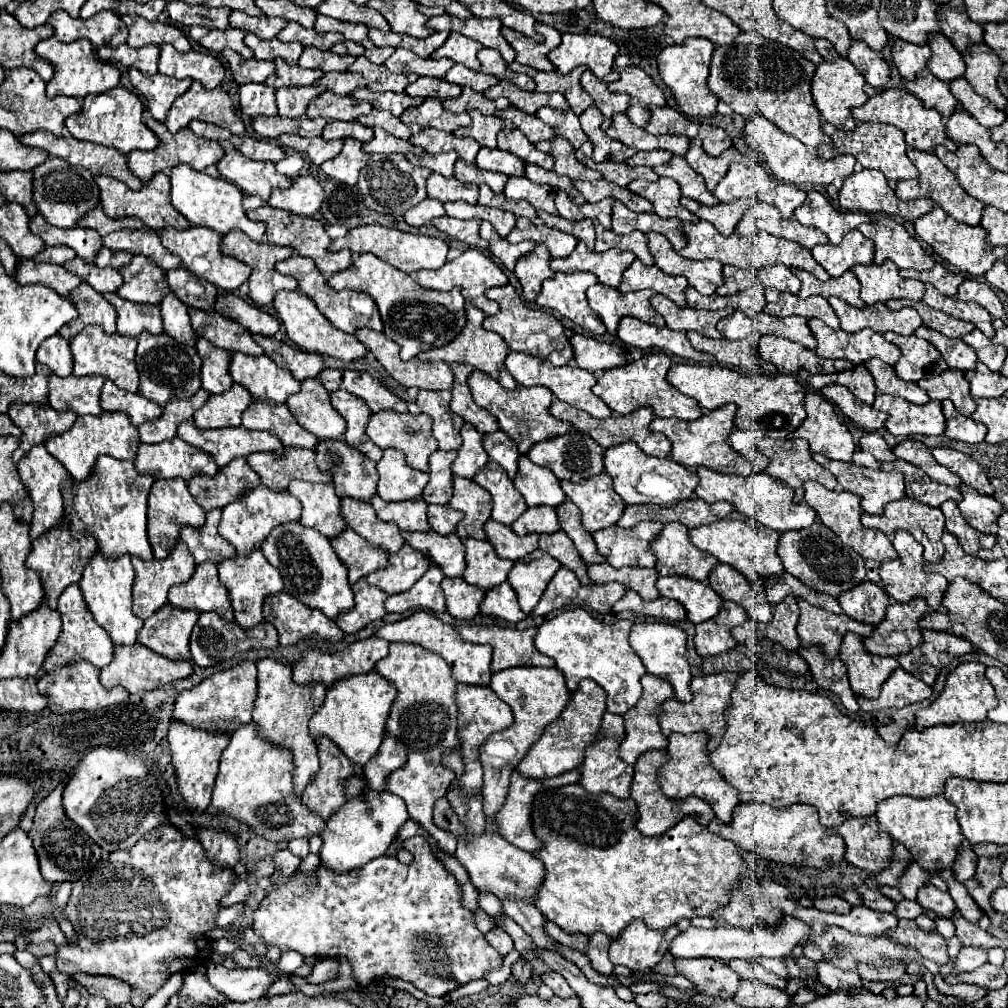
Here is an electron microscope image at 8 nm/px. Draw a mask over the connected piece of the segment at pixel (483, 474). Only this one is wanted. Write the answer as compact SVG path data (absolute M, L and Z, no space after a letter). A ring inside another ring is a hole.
M487 462L487 466L479 470L473 480L493 496L493 520L513 524L525 512L525 500L497 462Z

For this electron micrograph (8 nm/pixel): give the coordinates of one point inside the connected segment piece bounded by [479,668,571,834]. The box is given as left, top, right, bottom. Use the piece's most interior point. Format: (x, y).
(536, 695)

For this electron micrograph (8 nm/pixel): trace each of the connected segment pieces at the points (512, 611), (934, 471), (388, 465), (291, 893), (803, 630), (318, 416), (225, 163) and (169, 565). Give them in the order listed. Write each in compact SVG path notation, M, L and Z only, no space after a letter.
M503 582L501 586L497 586L485 594L485 600L481 604L481 612L487 616L493 616L493 618L501 618L511 624L517 624L527 616L519 608L517 594L507 582Z
M907 438L907 440L899 442L899 444L893 448L893 452L895 452L897 458L901 458L901 460L905 460L905 462L911 462L913 466L921 468L929 478L933 478L933 480L937 480L937 482L943 482L943 484L949 484L949 486L959 486L959 484L961 484L959 478L957 478L951 470L947 470L945 466L941 466L941 464L933 458L931 450L929 450L923 442L919 442L919 440Z
M385 450L377 462L379 484L377 494L387 502L423 500L423 490L429 482L429 474L405 466L405 458L397 450Z
M413 836L409 840L403 842L403 848L409 850L413 854L413 860L411 864L403 864L397 854L395 856L381 856L381 858L375 858L373 862L365 864L361 870L353 870L353 874L329 874L329 870L325 870L323 866L319 868L317 872L317 886L309 886L307 884L307 878L299 876L299 874L293 874L289 878L287 884L271 890L261 906L255 910L253 914L253 930L259 938L265 940L267 946L275 946L279 948L281 952L299 952L301 956L313 956L313 958L345 958L351 968L353 968L353 978L357 984L361 986L371 986L371 984L377 984L381 982L385 976L391 976L391 978L401 978L405 982L411 982L415 988L423 990L425 994L429 996L445 996L447 992L451 990L457 990L457 986L463 986L471 980L477 980L477 978L483 978L485 970L489 968L497 968L501 964L501 954L485 940L485 936L479 932L479 928L475 926L475 916L469 914L469 910L465 910L461 906L461 892L459 892L459 886L455 882L455 878L441 866L441 862L435 858L433 854L433 848L427 844L427 840L423 836Z
M799 600L801 616L797 624L797 632L801 638L801 646L817 646L825 658L837 658L837 650L847 632L861 634L869 638L873 634L873 626L861 624L845 614L831 614L823 608L815 608L805 600Z
M309 378L301 384L301 394L289 398L287 408L295 420L317 438L341 440L345 434L345 420L329 402L329 394L317 378Z
M221 142L221 146L225 148L225 156L217 162L217 168L221 172L221 176L229 182L233 182L235 186L239 186L245 194L257 194L261 196L265 202L269 200L271 196L271 190L273 188L289 188L293 182L291 178L287 178L285 174L279 174L275 164L273 162L257 162L257 160L249 160L245 158L231 142Z
M177 542L177 550L169 554L165 560L151 560L151 562L141 562L139 558L133 558L133 568L135 568L135 586L133 586L133 612L141 618L147 620L153 616L161 606L167 604L167 592L175 584L185 584L195 570L193 556L189 554L187 546L183 542Z

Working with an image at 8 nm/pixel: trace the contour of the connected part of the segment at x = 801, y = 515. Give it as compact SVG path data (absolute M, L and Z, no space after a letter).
M697 468L697 476L699 476L699 484L695 488L695 494L699 498L703 498L709 504L719 502L719 500L731 502L739 512L747 514L749 518L755 518L757 522L761 522L763 526L767 526L771 530L777 530L779 534L783 534L787 530L809 528L817 520L817 514L811 506L793 504L793 488L775 480L767 472L755 472L747 478L743 478L743 476L733 476L733 474L719 474L709 468Z

